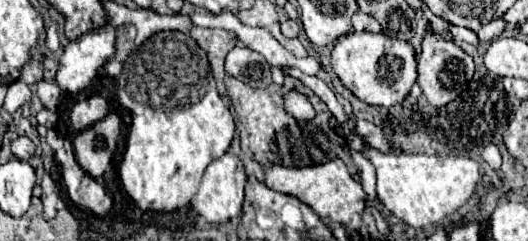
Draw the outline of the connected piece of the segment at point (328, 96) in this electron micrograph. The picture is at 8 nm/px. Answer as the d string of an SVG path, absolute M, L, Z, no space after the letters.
M285 67L283 69L283 73L285 75L289 75L289 77L295 77L295 79L299 79L303 85L307 85L327 107L329 107L329 111L335 115L335 119L341 123L341 125L347 125L347 121L349 119L353 119L351 115L345 115L345 111L343 111L343 107L341 107L341 103L335 99L335 93L333 93L333 89L323 81L323 79L319 79L319 77L309 77L309 75L305 75L305 73L301 73L299 69L295 69L295 67Z

